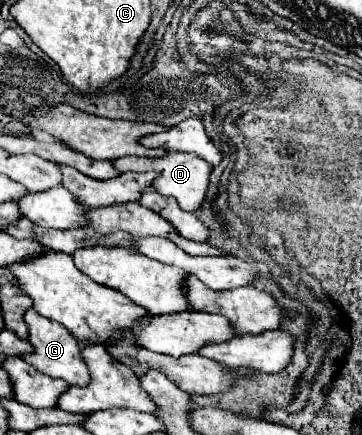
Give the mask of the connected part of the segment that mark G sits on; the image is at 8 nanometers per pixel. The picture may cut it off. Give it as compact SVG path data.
M27 309L25 311L25 325L29 331L27 341L33 345L33 351L23 353L21 355L23 361L27 361L37 371L41 371L53 379L67 381L69 385L85 385L89 381L89 371L87 371L83 357L81 357L81 347L79 347L77 339L73 339L73 335L69 335L69 331L65 327L61 327L61 323L53 323L51 319L37 315L37 311Z

